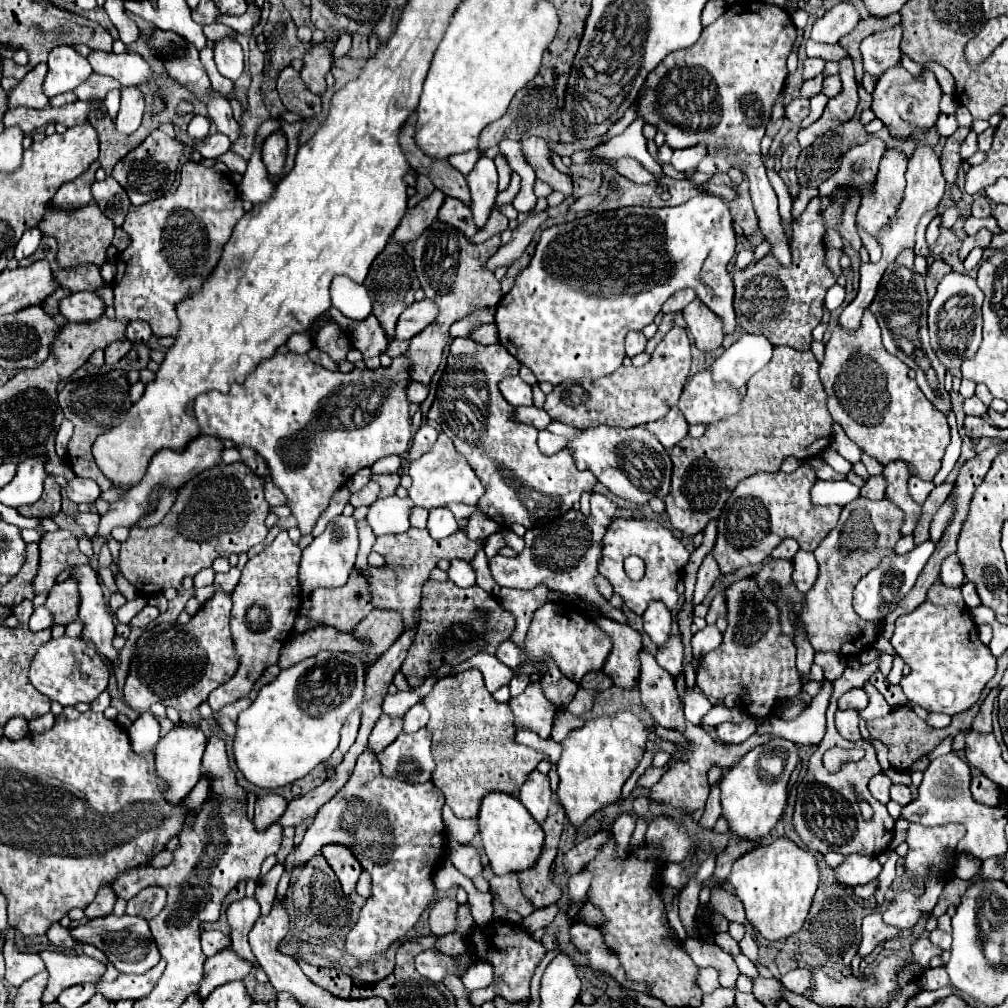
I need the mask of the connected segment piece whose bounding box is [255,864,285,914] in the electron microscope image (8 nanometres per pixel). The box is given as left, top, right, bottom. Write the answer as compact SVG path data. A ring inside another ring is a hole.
M277 864L273 866L265 876L261 876L261 880L257 882L257 890L255 890L255 896L259 900L259 906L261 906L261 914L267 914L275 902L275 890L277 890L277 882L283 874L283 864Z

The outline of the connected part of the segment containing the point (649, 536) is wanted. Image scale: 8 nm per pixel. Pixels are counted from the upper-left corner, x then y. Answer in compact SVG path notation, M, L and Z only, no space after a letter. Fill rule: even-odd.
M617 518L611 522L603 544L601 544L601 562L599 562L599 574L605 576L611 584L615 594L619 594L625 602L625 606L635 612L643 614L647 604L651 600L661 600L669 610L675 608L679 594L677 594L677 582L683 574L683 566L689 560L689 552L677 540L667 528L663 528L655 520L631 520L631 518ZM629 554L637 554L647 564L647 574L641 582L633 582L623 572L623 560Z

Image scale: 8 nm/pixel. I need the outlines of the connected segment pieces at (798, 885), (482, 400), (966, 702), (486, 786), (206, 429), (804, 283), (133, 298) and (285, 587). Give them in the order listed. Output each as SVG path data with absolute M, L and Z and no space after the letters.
M777 838L771 844L751 850L733 862L729 882L745 906L747 922L765 940L777 942L801 930L819 886L819 868L811 852L801 850L787 838Z
M455 338L451 342L447 368L439 380L437 398L427 418L441 424L443 432L453 438L455 448L467 458L467 462L481 478L485 494L479 498L477 506L503 528L509 528L517 522L529 530L533 526L545 526L553 518L569 512L581 500L583 492L593 492L597 478L591 472L577 470L573 458L569 458L569 450L545 456L537 446L539 430L513 418L513 406L509 406L509 402L505 402L503 394L499 392L499 382L507 376L517 376L519 368L521 364L503 346L479 346L469 338Z
M939 578L929 588L927 600L921 606L897 618L891 644L905 664L911 666L911 674L903 676L899 686L907 700L921 704L927 712L955 716L971 708L985 684L995 676L997 660L989 646L979 640L975 622L961 598L961 588L945 586Z
M477 668L439 680L425 696L425 708L431 714L427 728L433 732L433 758L437 764L433 784L445 794L447 806L457 818L477 818L481 798L493 790L517 796L529 772L543 759L540 752L517 744L509 704L497 702L489 694Z
M287 352L287 354L275 354L273 358L261 362L255 370L253 376L249 376L243 384L233 384L229 394L221 394L221 392L207 392L207 394L201 394L197 400L195 400L195 418L199 422L199 428L201 428L201 434L211 434L211 436L217 436L217 438L223 438L223 440L231 440L235 442L237 446L251 446L253 450L257 450L269 464L269 470L271 470L271 480L287 494L289 502L287 506L291 508L291 514L297 518L299 522L299 530L301 534L311 534L317 518L325 512L325 508L329 506L329 500L333 496L333 492L341 486L347 484L347 480L361 468L365 466L373 466L379 458L385 458L385 456L401 456L409 450L409 442L411 442L411 418L409 418L409 400L405 396L405 388L409 384L409 368L407 368L407 358L405 356L399 356L393 360L391 368L377 368L377 370L359 370L355 368L353 372L349 374L343 374L343 372L331 372L331 370L325 370L317 364L313 364L309 360L307 354L295 354L295 352Z
M813 198L793 224L793 240L789 250L793 254L791 266L781 266L777 258L765 256L751 262L745 270L733 272L735 282L735 314L741 330L747 334L761 334L773 346L791 346L795 350L809 350L813 328L821 322L825 292L837 282L837 276L825 264L825 226L820 212L821 199Z
M185 162L181 168L181 184L179 188L169 194L161 196L153 202L131 206L129 214L125 214L123 230L131 236L129 248L121 252L121 258L117 254L117 276L113 286L113 306L119 320L131 322L131 320L145 320L149 322L153 336L177 336L179 320L175 312L175 304L181 302L187 294L199 290L205 282L205 278L213 272L217 266L223 246L229 240L233 226L243 216L243 204L237 192L237 186L229 178L229 174L217 172L215 168L205 168L197 162Z
M281 530L279 536L263 552L249 558L249 562L245 564L241 580L233 590L233 610L231 610L231 634L233 642L237 642L239 648L241 666L229 682L215 688L213 694L209 696L207 702L213 710L221 710L225 704L245 698L251 692L255 680L271 664L277 662L279 652L287 642L297 616L299 558L301 558L299 546L291 542L287 530Z

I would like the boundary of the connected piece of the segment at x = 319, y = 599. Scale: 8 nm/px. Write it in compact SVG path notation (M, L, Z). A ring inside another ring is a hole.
M351 572L349 582L341 588L317 588L311 592L309 622L333 626L339 632L351 632L373 610L369 598L367 574Z

